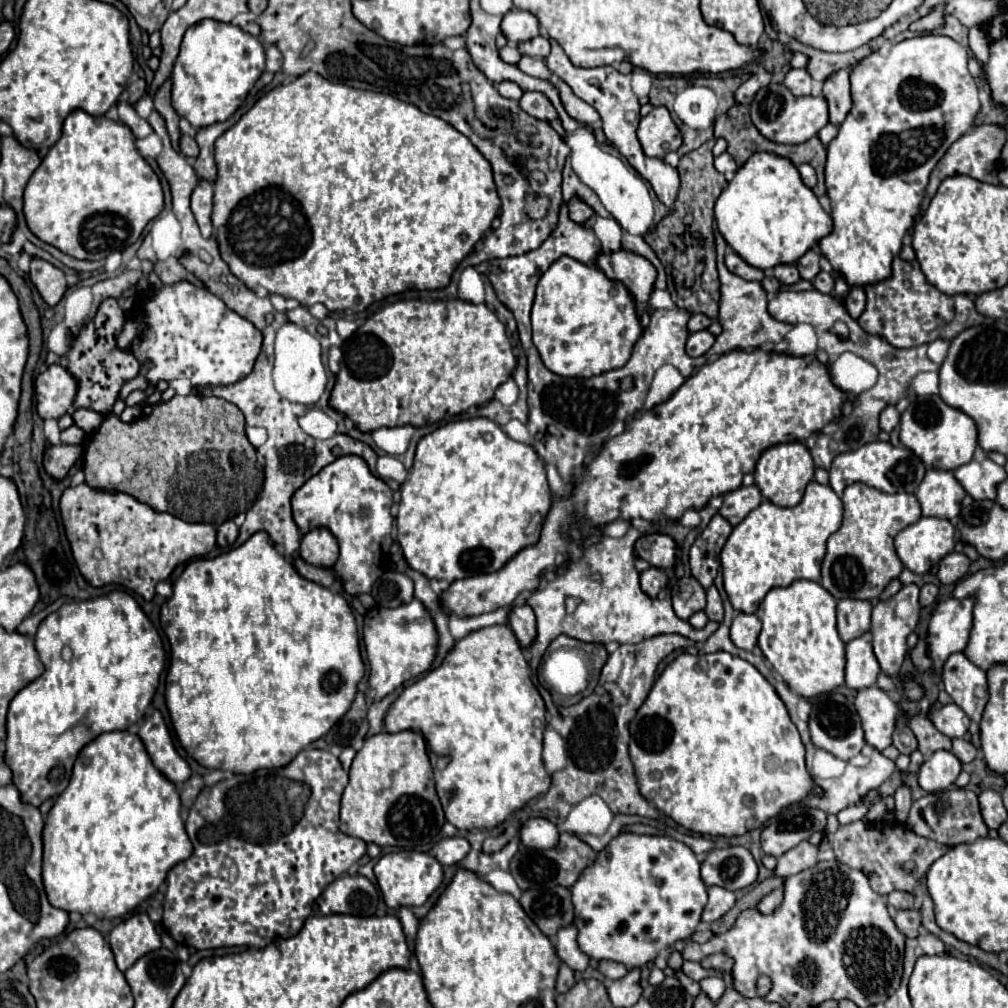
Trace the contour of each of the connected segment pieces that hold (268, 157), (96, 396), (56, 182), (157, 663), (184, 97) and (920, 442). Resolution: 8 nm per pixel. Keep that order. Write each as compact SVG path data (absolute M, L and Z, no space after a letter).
M306 72L302 76L298 76L296 80L292 80L290 84L282 84L270 92L266 92L230 130L226 130L218 140L216 140L216 152L214 152L214 158L216 158L216 166L218 166L218 178L214 182L214 212L212 212L212 222L214 222L214 240L218 242L220 246L220 254L222 254L222 260L232 268L232 274L242 280L250 290L256 290L258 286L266 288L270 294L280 294L284 298L294 298L298 300L302 306L310 308L314 306L316 302L324 304L330 312L342 312L342 310L352 310L352 312L364 312L370 304L378 302L378 300L384 300L386 296L392 296L392 294L400 294L404 290L410 290L410 288L416 288L416 290L440 290L440 288L446 288L450 284L450 276L452 272L456 270L456 266L474 250L476 242L480 242L480 238L490 230L494 218L498 216L500 212L500 198L498 198L498 190L496 190L496 184L494 184L494 178L492 178L492 168L488 164L488 160L478 152L478 148L464 136L460 134L458 130L454 130L448 122L442 122L440 118L434 118L430 114L424 114L420 112L416 106L410 106L398 98L392 98L388 94L374 94L374 92L368 92L368 90L354 90L350 86L342 86L342 84L334 84L334 82L328 82L324 80L320 74L316 72Z
M106 298L100 302L98 312L92 320L88 320L78 334L74 334L68 342L66 358L66 370L76 378L78 392L74 398L74 410L88 408L100 414L112 412L112 406L118 398L118 392L124 382L134 378L140 372L138 360L124 350L116 348L116 338L122 332L122 326L126 322L126 314L116 298Z
M82 110L68 114L62 126L62 138L48 150L24 190L24 216L32 234L78 260L104 260L110 252L132 246L162 208L162 184L150 164L136 152L130 128L106 116L94 118Z
M112 592L102 598L64 604L40 624L34 640L46 670L40 678L24 686L10 702L4 756L12 770L12 784L18 788L20 800L40 806L44 800L60 796L68 786L74 760L86 744L104 732L128 730L144 718L156 692L166 656L156 628L126 592Z
M202 20L184 34L182 48L172 70L174 110L196 130L228 120L264 72L264 60L264 48L258 38L242 32L234 24Z
M918 396L910 402L900 420L900 442L918 454L928 468L956 470L972 460L978 446L978 430L970 416L948 406L940 396Z

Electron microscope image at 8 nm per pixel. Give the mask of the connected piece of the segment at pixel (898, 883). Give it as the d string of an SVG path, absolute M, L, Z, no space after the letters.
M864 820L840 826L830 836L830 844L836 854L836 860L850 868L862 870L868 876L870 886L878 894L890 894L894 890L906 890L912 894L916 884L920 884L920 880L928 874L930 866L950 850L950 846L930 838L922 838L906 826L896 824L870 826Z

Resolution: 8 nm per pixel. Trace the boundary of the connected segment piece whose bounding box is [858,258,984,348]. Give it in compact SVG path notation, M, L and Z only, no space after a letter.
M894 258L892 276L876 284L866 284L866 310L858 318L858 324L868 332L884 338L894 348L912 348L930 344L938 338L952 340L962 330L982 324L984 316L976 310L974 300L966 294L946 296L928 284L918 260L906 262Z

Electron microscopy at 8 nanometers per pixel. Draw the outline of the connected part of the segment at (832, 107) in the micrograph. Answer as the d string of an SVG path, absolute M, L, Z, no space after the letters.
M838 70L830 78L824 80L822 86L822 98L828 102L828 112L830 112L830 122L840 124L846 114L852 108L852 98L850 98L850 82L848 82L848 70Z

